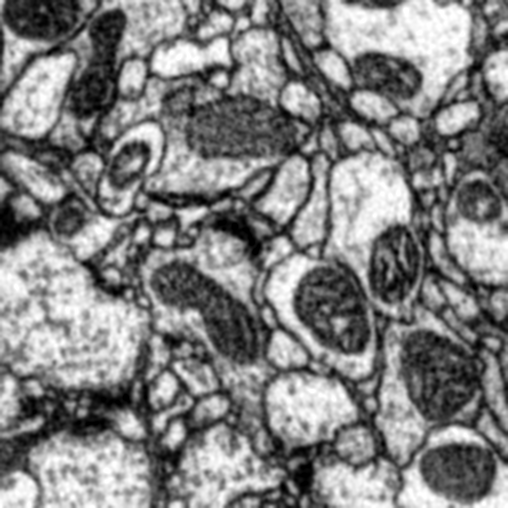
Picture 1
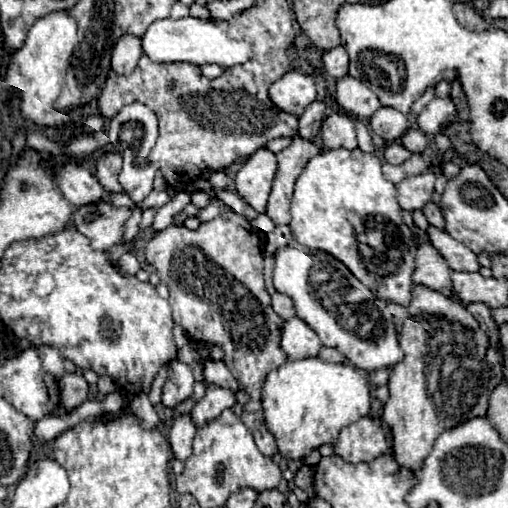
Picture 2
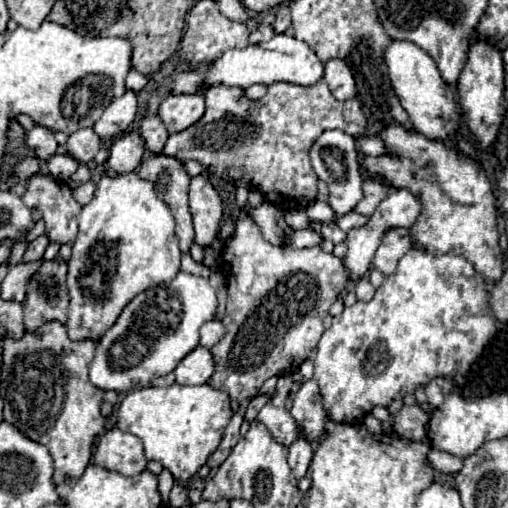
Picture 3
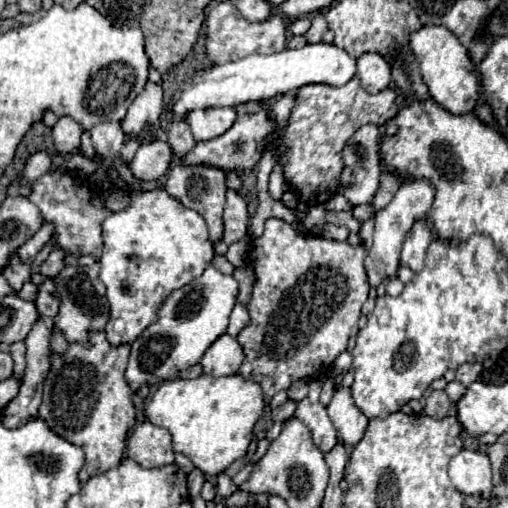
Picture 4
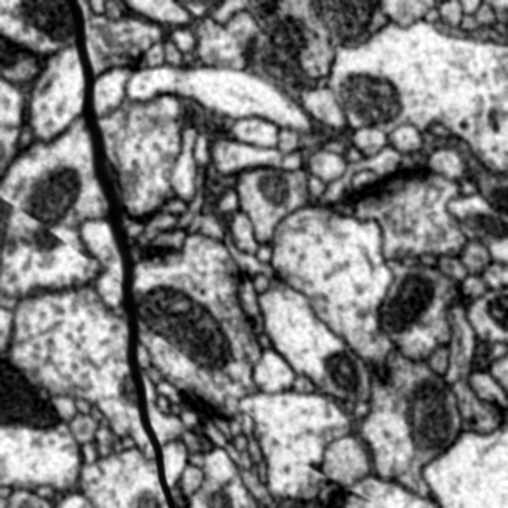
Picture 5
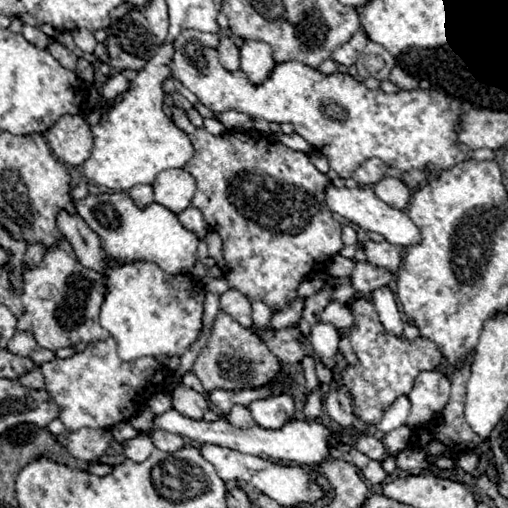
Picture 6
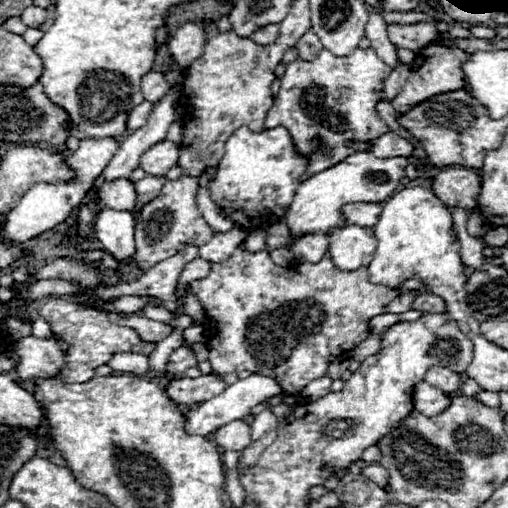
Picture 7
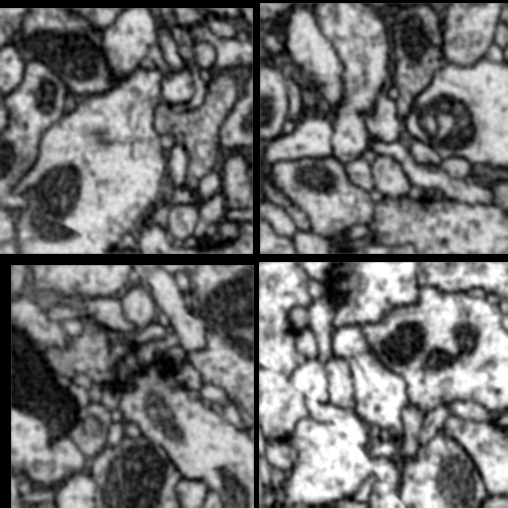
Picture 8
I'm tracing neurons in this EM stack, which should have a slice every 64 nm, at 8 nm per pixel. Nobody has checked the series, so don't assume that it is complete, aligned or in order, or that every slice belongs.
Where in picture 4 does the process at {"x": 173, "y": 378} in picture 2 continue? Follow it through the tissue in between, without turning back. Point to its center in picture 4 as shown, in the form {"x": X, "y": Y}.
{"x": 350, "y": 427}

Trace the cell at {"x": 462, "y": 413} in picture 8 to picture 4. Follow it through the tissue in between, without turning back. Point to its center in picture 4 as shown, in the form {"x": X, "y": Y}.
{"x": 1, "y": 395}

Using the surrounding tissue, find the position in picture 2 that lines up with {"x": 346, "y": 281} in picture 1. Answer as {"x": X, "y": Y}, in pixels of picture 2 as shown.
{"x": 330, "y": 261}

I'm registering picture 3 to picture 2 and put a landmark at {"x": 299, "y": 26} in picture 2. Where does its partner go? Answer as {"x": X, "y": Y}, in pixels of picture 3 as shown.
{"x": 180, "y": 42}

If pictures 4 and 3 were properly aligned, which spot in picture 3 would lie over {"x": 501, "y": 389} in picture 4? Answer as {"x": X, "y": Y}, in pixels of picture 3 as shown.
{"x": 471, "y": 409}

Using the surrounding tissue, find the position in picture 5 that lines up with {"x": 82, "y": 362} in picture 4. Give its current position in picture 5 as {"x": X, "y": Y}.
{"x": 417, "y": 368}

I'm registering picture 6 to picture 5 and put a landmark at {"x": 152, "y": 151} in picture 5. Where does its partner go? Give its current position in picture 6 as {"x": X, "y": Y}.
{"x": 363, "y": 358}

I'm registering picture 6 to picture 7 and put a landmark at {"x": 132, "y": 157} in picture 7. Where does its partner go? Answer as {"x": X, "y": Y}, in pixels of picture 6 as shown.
{"x": 204, "y": 427}

